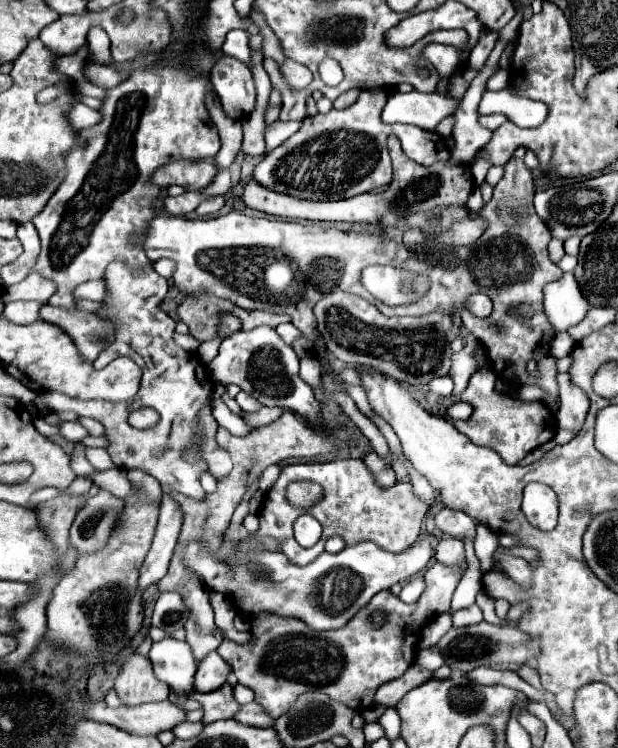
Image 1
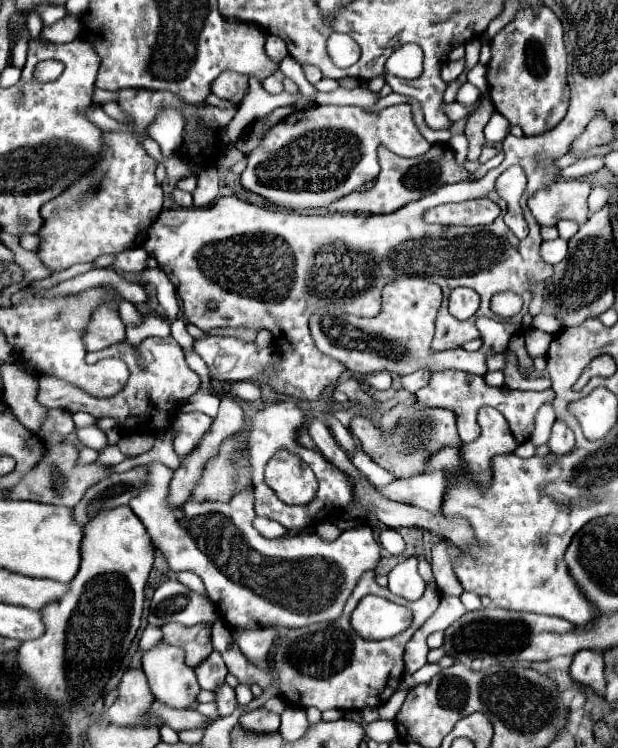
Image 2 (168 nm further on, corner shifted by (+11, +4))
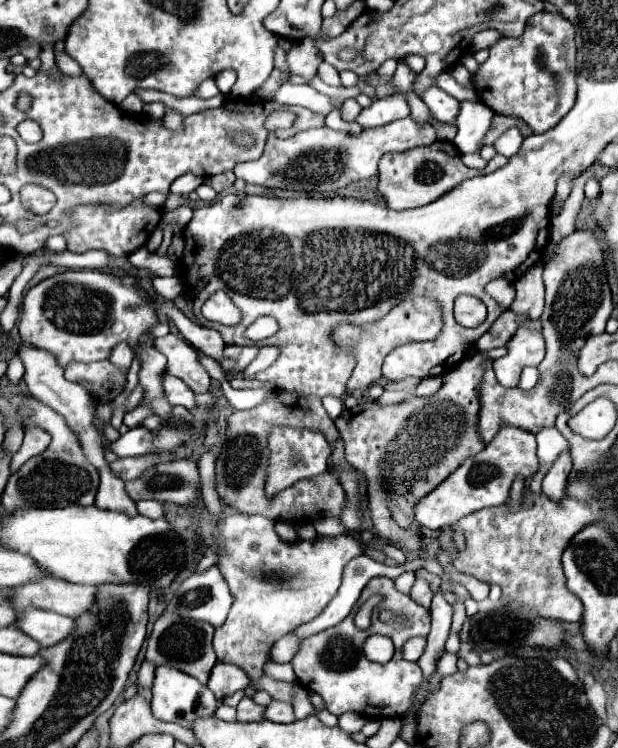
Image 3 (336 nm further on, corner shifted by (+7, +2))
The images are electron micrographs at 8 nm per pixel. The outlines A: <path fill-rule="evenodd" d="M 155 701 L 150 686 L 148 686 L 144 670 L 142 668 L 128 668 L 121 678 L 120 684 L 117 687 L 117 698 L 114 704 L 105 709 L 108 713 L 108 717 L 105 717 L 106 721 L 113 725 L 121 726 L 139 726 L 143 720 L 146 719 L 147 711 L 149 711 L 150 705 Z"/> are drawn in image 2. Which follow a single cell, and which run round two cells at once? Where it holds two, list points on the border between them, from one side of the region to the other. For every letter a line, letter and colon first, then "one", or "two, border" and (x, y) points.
A: one

